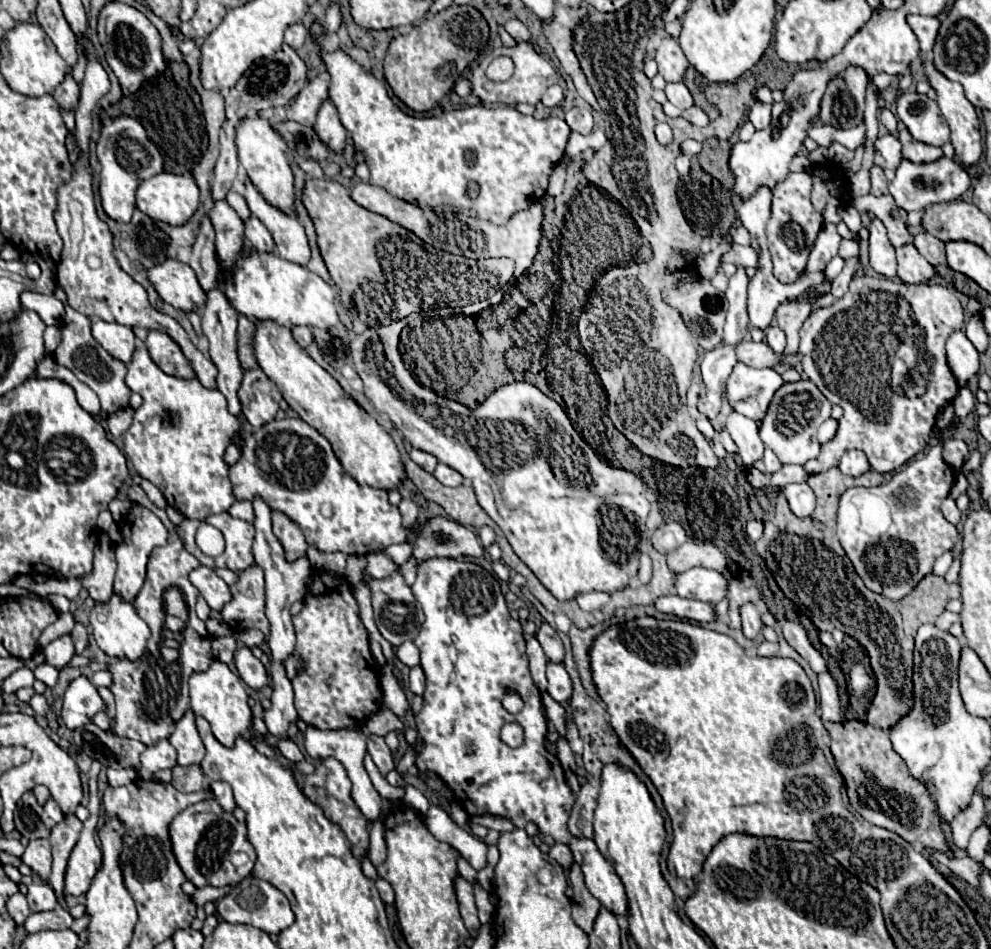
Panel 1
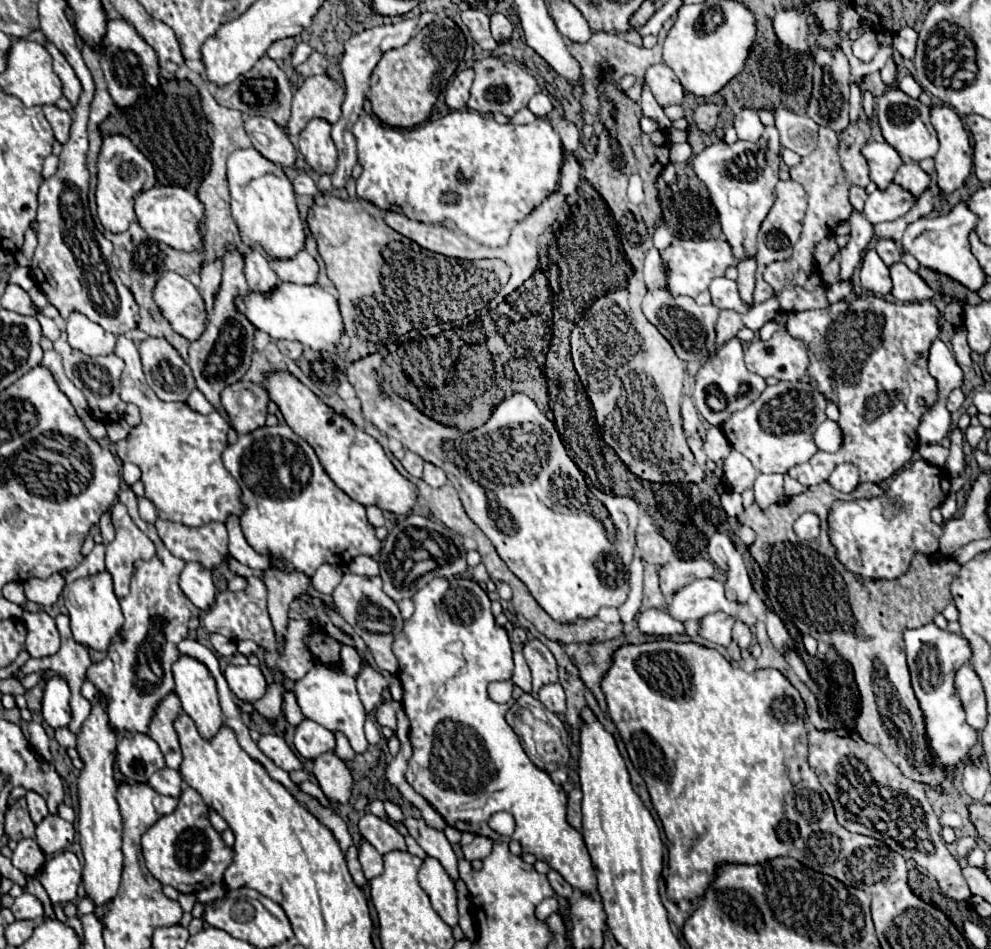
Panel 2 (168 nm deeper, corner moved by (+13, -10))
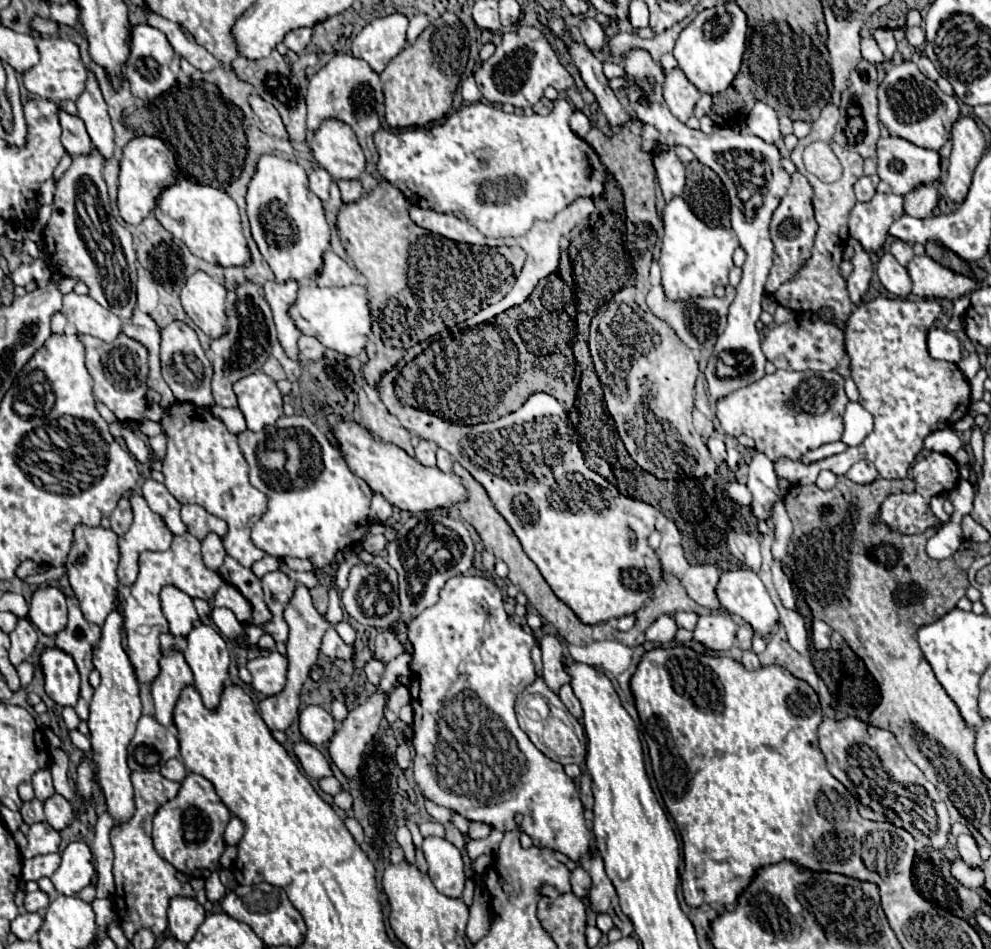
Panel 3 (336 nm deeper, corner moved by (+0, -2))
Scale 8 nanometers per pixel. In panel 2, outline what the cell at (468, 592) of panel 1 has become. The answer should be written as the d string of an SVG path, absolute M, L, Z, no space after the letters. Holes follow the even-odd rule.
M433 578L429 584L425 584L425 588L417 590L417 592L413 594L413 604L415 604L415 612L413 612L413 616L405 622L405 630L397 636L397 640L395 640L395 644L393 644L393 652L395 652L397 660L399 660L397 678L401 680L403 690L405 690L405 694L403 694L403 708L405 708L405 714L409 716L409 720L411 720L409 738L411 738L411 744L413 744L413 756L411 756L409 766L407 766L407 772L405 772L407 782L409 782L409 784L411 784L411 786L413 786L413 788L415 788L415 790L417 790L417 792L419 792L419 794L443 816L443 820L445 820L449 826L457 828L459 832L473 832L473 834L481 834L481 836L497 838L497 840L499 840L499 834L493 832L493 830L489 828L489 818L491 818L495 812L503 812L503 810L509 812L509 814L513 814L517 826L515 826L515 832L513 832L511 838L521 842L523 852L529 852L529 854L533 854L537 860L543 860L545 864L549 864L553 870L557 870L557 872L559 872L575 890L579 890L581 894L585 894L585 896L595 896L595 894L597 894L597 876L595 876L595 872L593 872L593 864L591 864L591 860L589 860L589 852L587 852L587 848L585 848L585 842L583 842L581 834L579 834L575 828L571 828L571 826L567 824L567 820L565 820L565 810L567 810L567 794L565 794L565 790L563 790L559 784L555 784L555 782L549 778L547 772L539 770L539 768L527 758L527 754L525 754L523 748L521 748L521 738L519 738L519 736L513 732L513 728L505 722L507 710L517 702L519 696L523 696L523 690L515 686L515 688L513 688L513 698L511 698L511 702L507 702L507 704L495 704L495 702L489 698L489 694L487 694L489 682L493 682L493 680L511 680L511 674L513 674L511 642L509 642L507 632L505 632L503 628L497 628L497 626L495 626L495 618L493 618L493 614L491 614L491 600L489 600L487 592L485 592L477 582L473 582L473 580L453 578L453 580L449 582L447 578Z

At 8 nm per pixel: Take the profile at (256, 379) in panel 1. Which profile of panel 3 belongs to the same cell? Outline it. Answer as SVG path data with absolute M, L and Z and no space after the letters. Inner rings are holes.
M254 372L238 380L234 392L238 396L238 408L252 432L260 432L282 416L282 394L276 382L264 372Z

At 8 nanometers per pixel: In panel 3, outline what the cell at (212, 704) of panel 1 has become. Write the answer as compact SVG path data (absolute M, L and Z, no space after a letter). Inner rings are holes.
M196 624L186 636L186 662L194 672L194 686L200 692L206 708L216 708L220 692L228 680L230 652L226 640L208 624Z

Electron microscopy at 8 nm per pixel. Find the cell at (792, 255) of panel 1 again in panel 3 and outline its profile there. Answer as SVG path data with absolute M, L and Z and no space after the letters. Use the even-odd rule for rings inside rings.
M794 172L790 178L792 178L792 182L788 186L788 194L782 198L780 206L776 208L776 212L772 216L772 224L770 224L770 236L772 236L776 254L774 254L774 266L772 266L768 282L766 282L768 294L774 294L780 284L798 276L798 270L810 258L810 252L812 252L812 246L814 246L814 236L816 236L816 230L818 230L818 224L814 220L812 200L810 200L812 186L808 184L808 180L800 172Z

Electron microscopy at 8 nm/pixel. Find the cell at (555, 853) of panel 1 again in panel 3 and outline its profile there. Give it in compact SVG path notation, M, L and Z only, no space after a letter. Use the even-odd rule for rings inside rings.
M576 868L570 876L570 882L572 882L572 892L578 896L578 898L586 898L588 892L590 892L590 876L584 868Z

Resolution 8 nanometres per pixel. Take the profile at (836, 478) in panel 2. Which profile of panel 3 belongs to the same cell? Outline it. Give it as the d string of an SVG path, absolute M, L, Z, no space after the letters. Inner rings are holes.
M860 460L846 472L846 476L850 480L854 480L856 484L870 484L870 482L874 482L878 478L878 472L876 472L874 464L870 464L866 460Z

